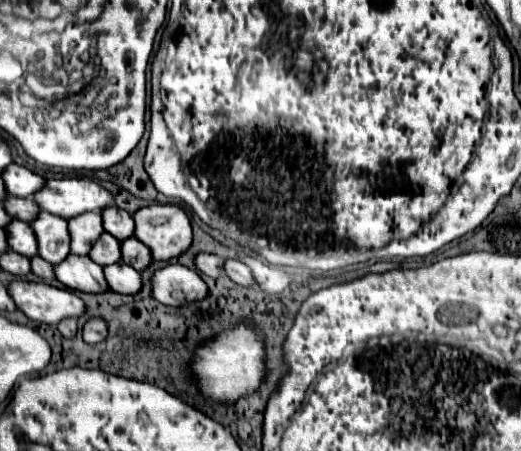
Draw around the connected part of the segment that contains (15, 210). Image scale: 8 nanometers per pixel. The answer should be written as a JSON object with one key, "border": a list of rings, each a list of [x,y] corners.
{"border":[[[8,197],[6,201],[4,201],[4,209],[14,217],[14,219],[18,219],[18,221],[26,221],[26,223],[30,223],[30,221],[34,221],[36,217],[38,217],[38,213],[40,213],[40,207],[30,199],[30,197]]]}

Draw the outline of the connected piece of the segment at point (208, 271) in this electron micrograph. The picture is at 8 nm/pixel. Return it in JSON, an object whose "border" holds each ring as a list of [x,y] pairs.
{"border":[[[200,253],[196,257],[196,267],[200,273],[208,275],[208,277],[222,277],[224,275],[224,259],[218,255],[210,255],[210,253]]]}

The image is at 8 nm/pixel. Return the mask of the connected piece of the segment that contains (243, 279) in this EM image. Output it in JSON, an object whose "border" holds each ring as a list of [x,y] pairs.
{"border":[[[228,259],[228,261],[226,261],[226,275],[228,275],[234,283],[238,283],[238,285],[242,285],[242,287],[256,287],[256,285],[254,285],[254,277],[252,277],[252,273],[250,273],[250,267],[244,265],[242,261]]]}

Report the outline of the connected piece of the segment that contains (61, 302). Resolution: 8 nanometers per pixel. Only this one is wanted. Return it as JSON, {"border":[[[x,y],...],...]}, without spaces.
{"border":[[[12,281],[8,285],[18,309],[32,321],[58,325],[66,317],[82,317],[86,313],[84,301],[70,289],[60,289],[42,281]]]}

